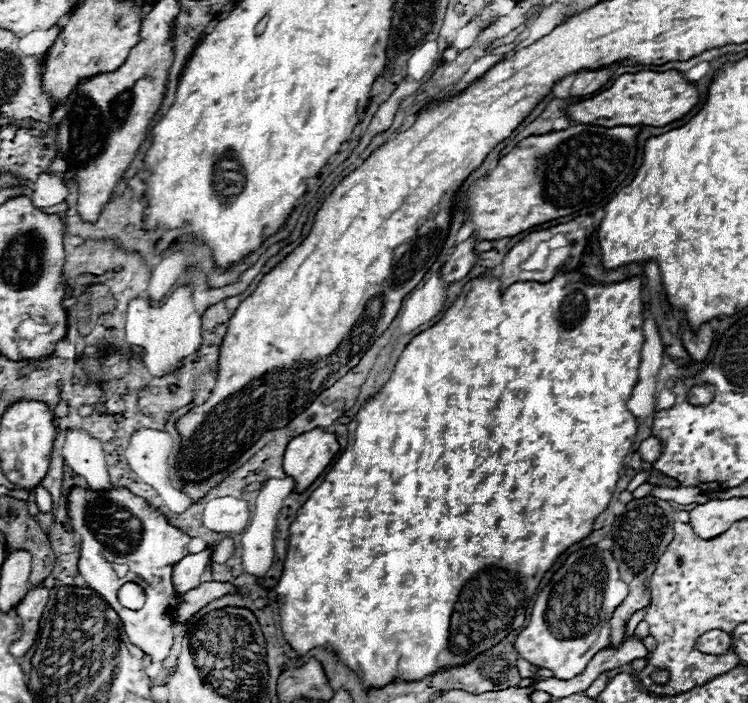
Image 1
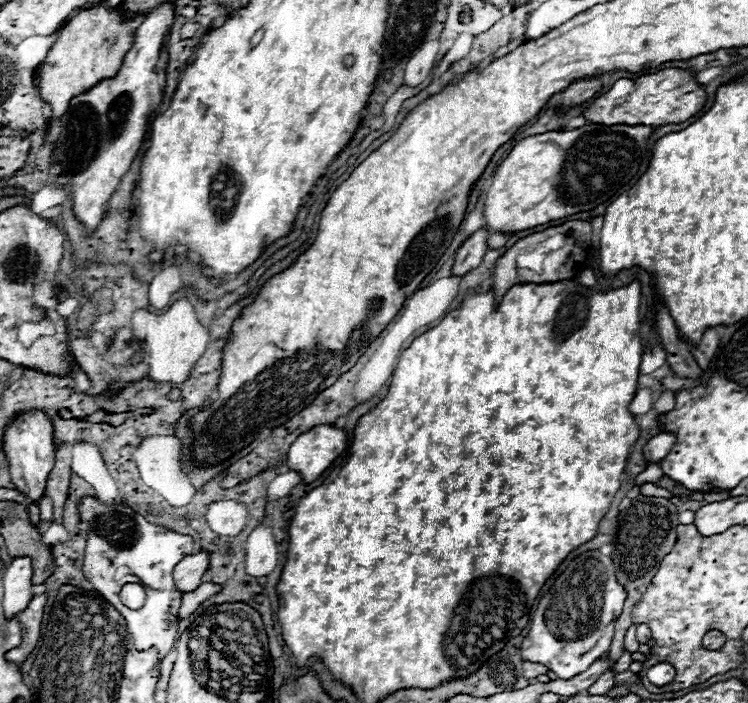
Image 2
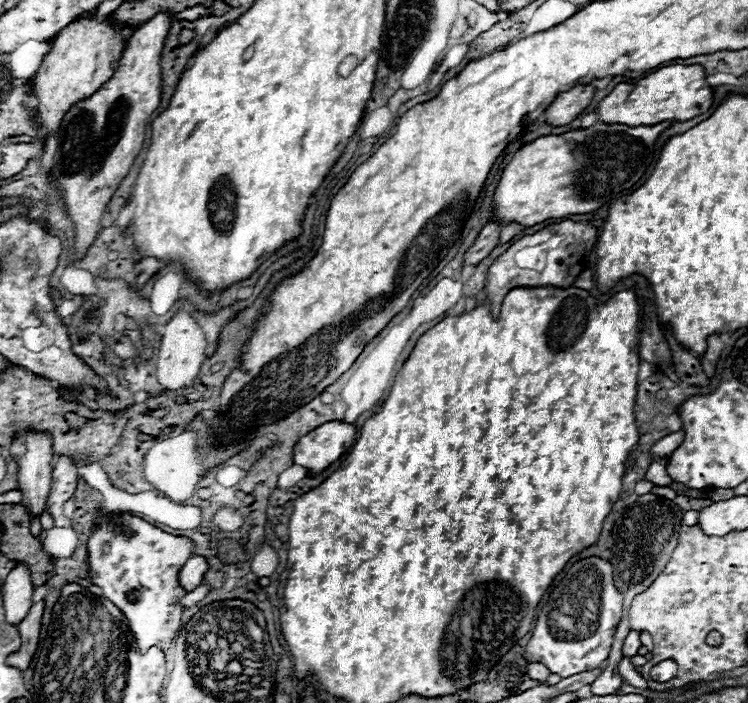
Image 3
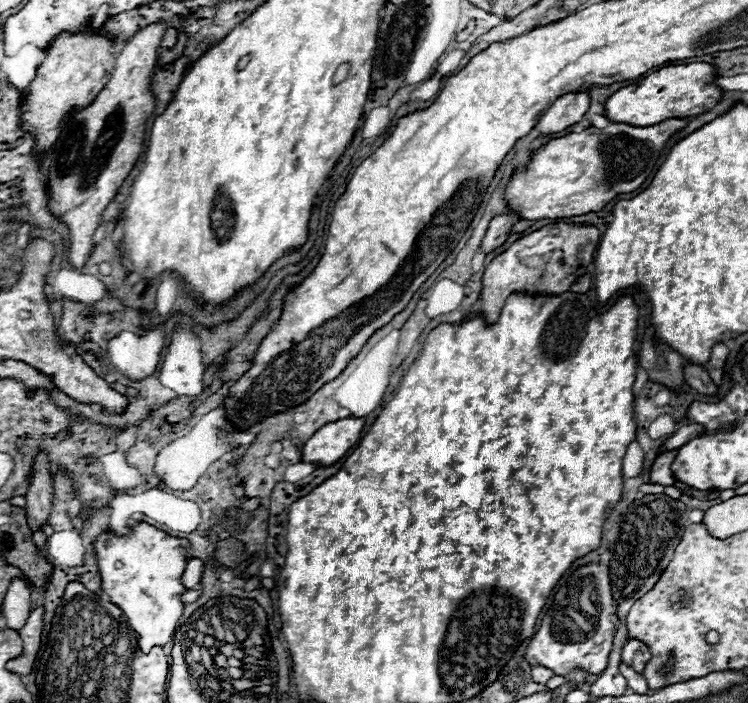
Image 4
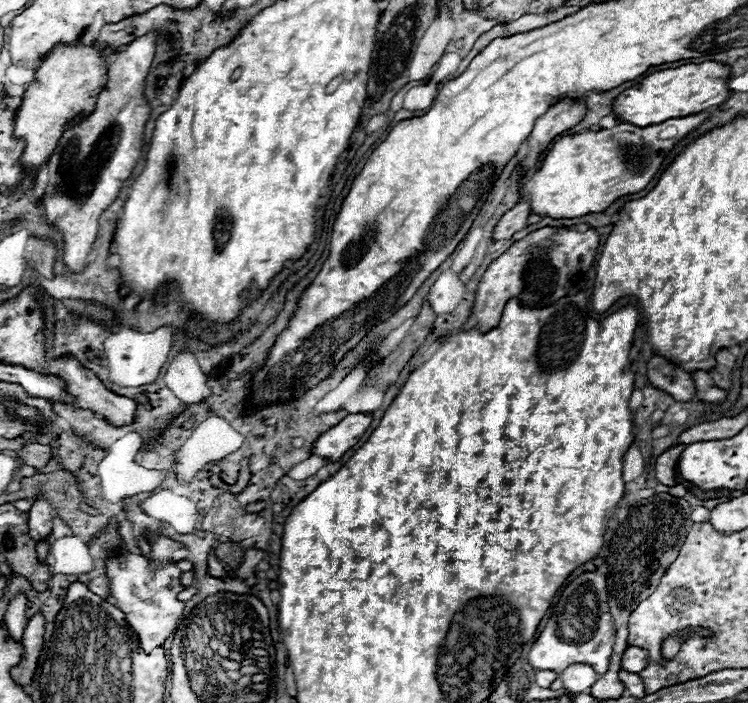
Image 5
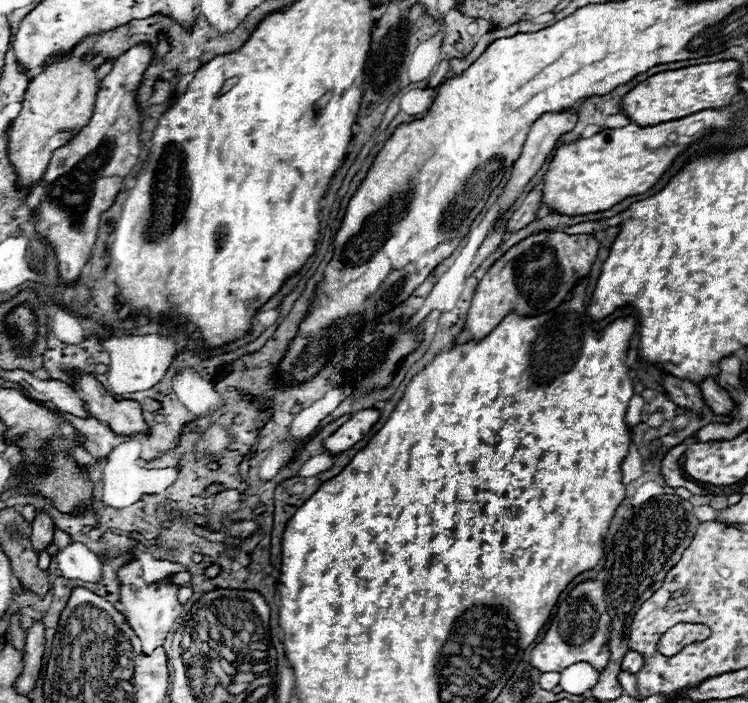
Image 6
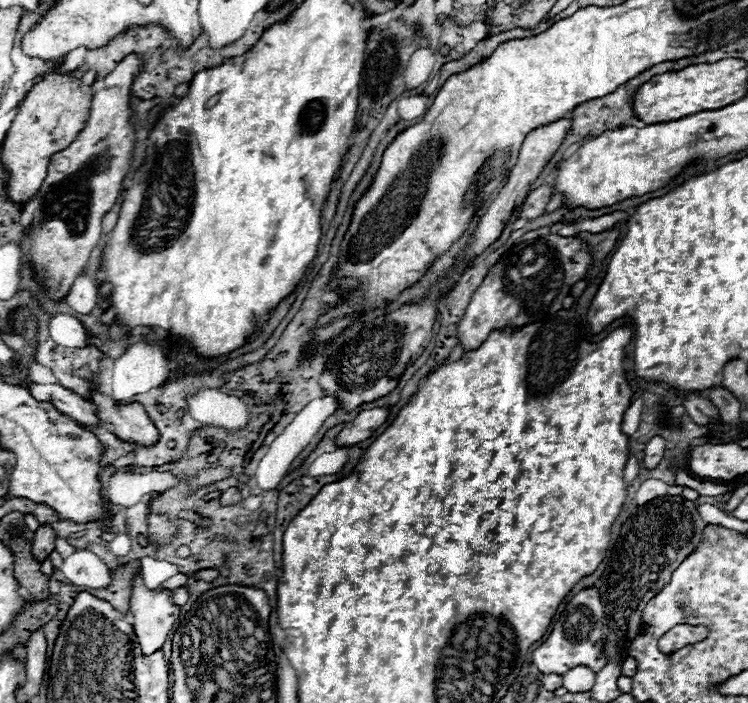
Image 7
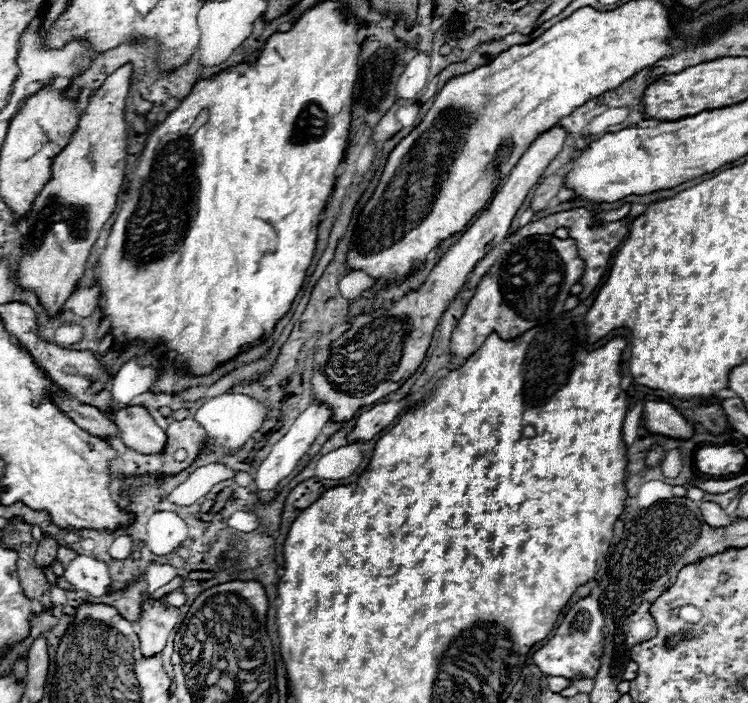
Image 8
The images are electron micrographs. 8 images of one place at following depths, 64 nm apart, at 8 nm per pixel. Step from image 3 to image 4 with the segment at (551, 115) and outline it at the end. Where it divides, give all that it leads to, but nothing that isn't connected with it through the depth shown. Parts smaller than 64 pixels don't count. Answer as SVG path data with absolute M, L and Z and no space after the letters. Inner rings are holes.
M570 92L560 98L542 114L538 128L542 134L560 132L576 122L582 120L590 106L590 94L588 92Z

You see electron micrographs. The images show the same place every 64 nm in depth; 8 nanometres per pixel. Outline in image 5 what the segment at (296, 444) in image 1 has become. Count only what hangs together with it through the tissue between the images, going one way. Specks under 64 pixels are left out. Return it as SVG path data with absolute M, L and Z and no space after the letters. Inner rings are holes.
M348 414L342 422L322 432L312 444L312 454L322 456L328 462L340 460L344 452L348 452L366 432L372 418L368 414Z

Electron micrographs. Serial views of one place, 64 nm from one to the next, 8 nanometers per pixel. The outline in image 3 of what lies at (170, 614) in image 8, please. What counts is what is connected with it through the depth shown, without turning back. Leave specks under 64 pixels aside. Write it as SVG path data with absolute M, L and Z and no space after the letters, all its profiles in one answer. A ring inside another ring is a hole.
M104 514L98 520L98 526L102 524L108 526L108 530L94 530L86 544L90 566L88 576L92 584L96 584L102 590L102 596L126 616L140 652L146 652L150 646L158 646L162 652L174 648L182 618L180 598L186 594L178 584L178 570L192 556L194 542L186 536L168 534L134 514L116 514L110 522L106 522ZM132 588L142 592L138 604L126 600L126 592Z

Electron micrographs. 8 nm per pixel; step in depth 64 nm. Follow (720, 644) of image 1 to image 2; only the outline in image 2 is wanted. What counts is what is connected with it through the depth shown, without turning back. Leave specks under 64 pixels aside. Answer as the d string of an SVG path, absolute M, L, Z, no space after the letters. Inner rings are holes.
M710 630L710 632L702 638L702 646L704 646L706 650L720 650L724 644L726 644L726 636L724 636L722 632L718 632L718 630Z

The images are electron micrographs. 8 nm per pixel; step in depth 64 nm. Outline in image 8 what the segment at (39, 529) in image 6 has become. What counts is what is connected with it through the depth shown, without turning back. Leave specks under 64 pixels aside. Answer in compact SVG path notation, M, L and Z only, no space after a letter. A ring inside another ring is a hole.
M42 536L42 540L38 542L38 548L36 548L36 554L34 554L34 560L36 564L42 568L42 566L50 566L56 558L56 550L58 550L58 542L50 536Z

